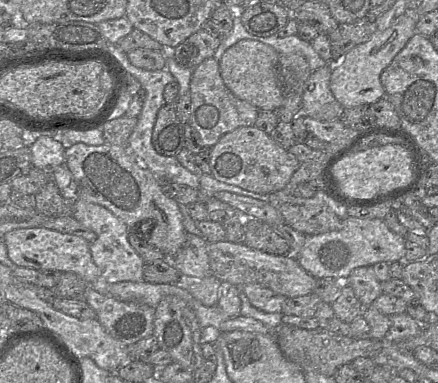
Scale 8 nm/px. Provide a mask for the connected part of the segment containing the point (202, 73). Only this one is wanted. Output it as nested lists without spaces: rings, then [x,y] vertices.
[[[210,57],[193,69],[189,95],[191,114],[189,124],[199,135],[203,148],[211,148],[226,133],[238,127],[253,126],[259,109],[236,97],[224,84],[218,59]]]

